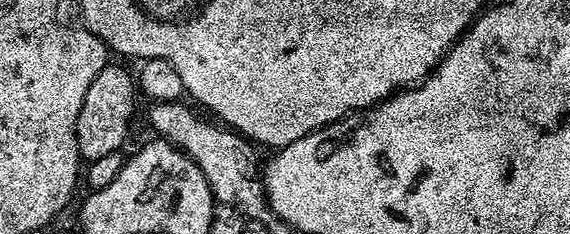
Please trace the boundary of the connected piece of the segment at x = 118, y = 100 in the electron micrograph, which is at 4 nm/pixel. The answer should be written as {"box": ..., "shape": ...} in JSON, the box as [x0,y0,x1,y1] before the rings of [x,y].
{"box":[77,65,137,160],"shape":[[[108,65],[93,77],[93,85],[85,92],[85,101],[81,101],[81,113],[77,113],[77,145],[84,160],[106,157],[123,147],[135,115],[135,95],[137,99],[136,80],[123,67]]]}

